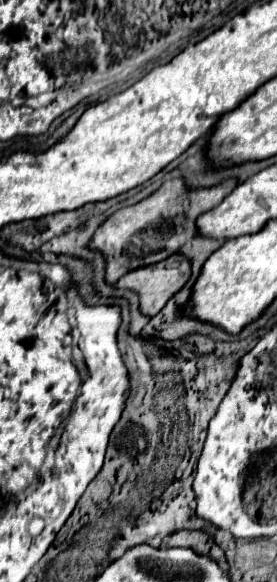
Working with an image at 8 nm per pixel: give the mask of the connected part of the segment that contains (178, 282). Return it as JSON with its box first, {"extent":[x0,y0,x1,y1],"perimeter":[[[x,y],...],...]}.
{"extent":[116,253,192,317],"perimeter":[[[182,253],[126,273],[116,287],[132,289],[140,295],[140,311],[154,317],[190,279],[192,261]]]}

